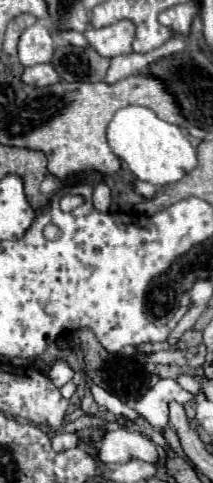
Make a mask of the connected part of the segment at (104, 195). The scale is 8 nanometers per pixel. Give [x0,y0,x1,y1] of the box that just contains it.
[92,184,112,212]

